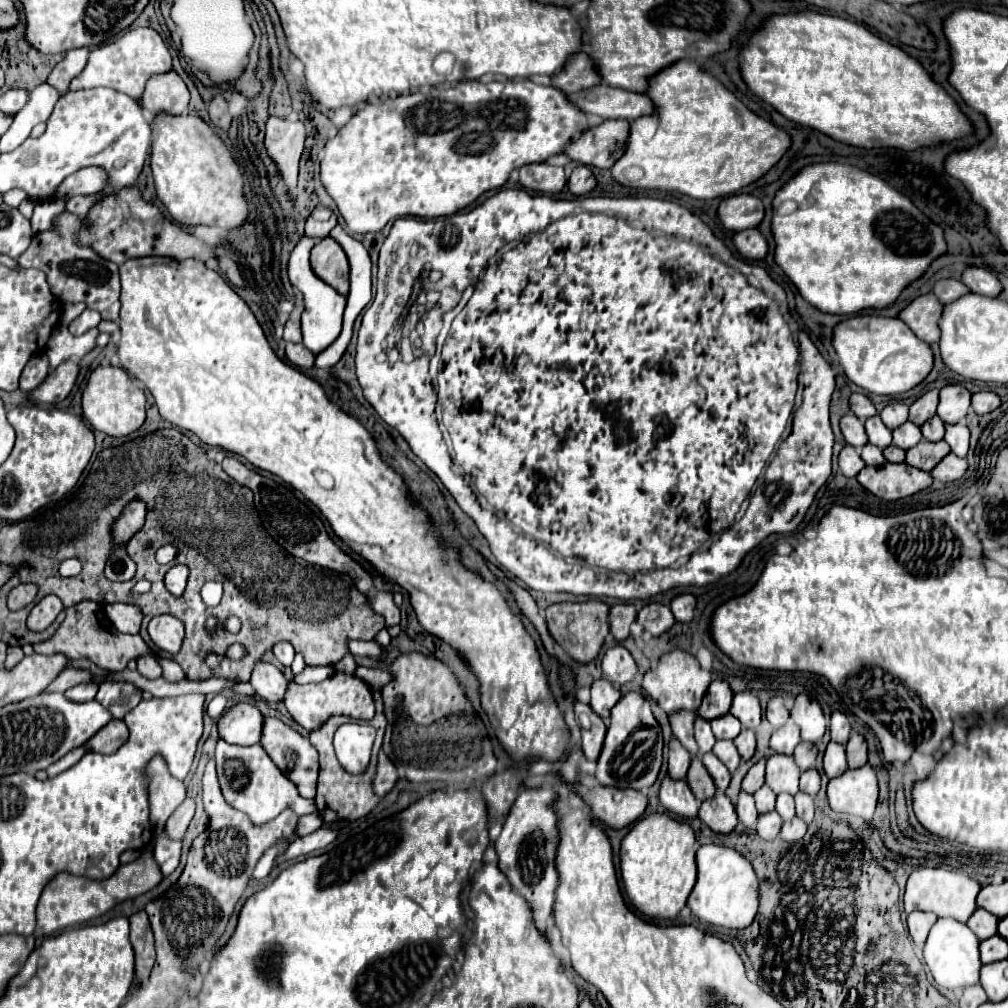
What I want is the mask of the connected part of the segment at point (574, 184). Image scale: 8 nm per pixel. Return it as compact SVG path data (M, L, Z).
M578 166L578 168L574 168L566 186L574 196L582 196L582 194L588 194L596 186L596 180L594 180L594 174L590 172L590 168Z

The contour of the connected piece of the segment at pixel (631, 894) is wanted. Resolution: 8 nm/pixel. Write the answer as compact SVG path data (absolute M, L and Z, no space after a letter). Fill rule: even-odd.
M650 814L634 824L620 844L620 874L632 908L646 920L674 920L696 882L694 830L668 814Z

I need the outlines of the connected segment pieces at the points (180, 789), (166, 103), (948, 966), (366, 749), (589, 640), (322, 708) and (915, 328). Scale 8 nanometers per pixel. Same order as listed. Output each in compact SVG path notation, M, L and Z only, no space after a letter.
M154 756L148 764L148 800L150 800L150 820L154 834L164 830L170 814L184 802L186 786L182 780L176 780L162 756Z
M174 70L152 76L142 96L142 104L144 110L148 110L148 114L156 114L158 110L182 114L188 110L188 102L190 102L188 86Z
M938 918L936 924L930 928L928 940L922 948L924 954L924 964L928 966L932 978L948 990L962 990L970 984L978 982L978 972L982 968L980 954L978 954L978 944L980 940L974 936L974 932L952 918Z
M342 724L334 736L334 748L340 764L352 772L364 772L370 760L370 750L376 730L368 724Z
M588 600L588 602L562 602L562 604L552 604L546 608L546 622L552 638L556 640L558 646L562 646L570 658L578 662L590 662L598 656L606 634L610 632L608 624L608 612L610 608L600 602L600 600Z
M334 672L324 682L316 682L316 684L296 684L294 680L290 680L284 694L284 706L290 712L290 716L306 730L318 728L324 720L336 714L344 714L360 720L370 720L374 716L370 686L364 680L346 672Z
M922 294L916 300L912 300L898 318L924 342L932 344L938 342L940 330L938 330L938 318L942 312L942 304L932 294Z

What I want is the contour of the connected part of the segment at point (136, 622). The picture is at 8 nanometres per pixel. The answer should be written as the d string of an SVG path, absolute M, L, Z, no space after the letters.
M122 602L106 604L104 613L120 632L138 634L140 622L142 622L142 612L136 604L122 604Z

